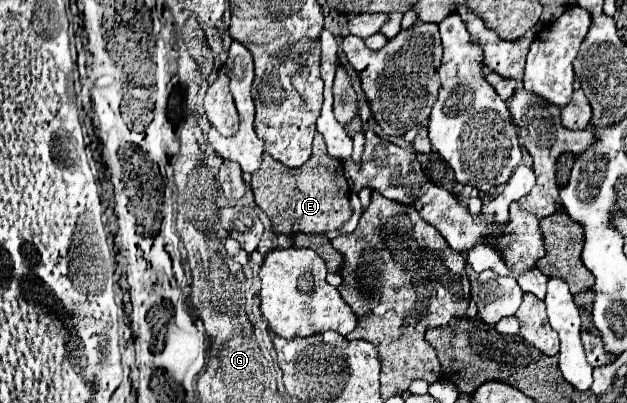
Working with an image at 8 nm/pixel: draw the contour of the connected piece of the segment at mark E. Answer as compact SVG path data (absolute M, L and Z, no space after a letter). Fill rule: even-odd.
M316 133L314 137L312 157L298 169L284 167L268 153L264 153L260 169L252 173L250 187L256 205L268 215L268 219L272 221L272 231L276 235L330 233L340 229L352 215L342 163L326 153L326 145L320 133Z

